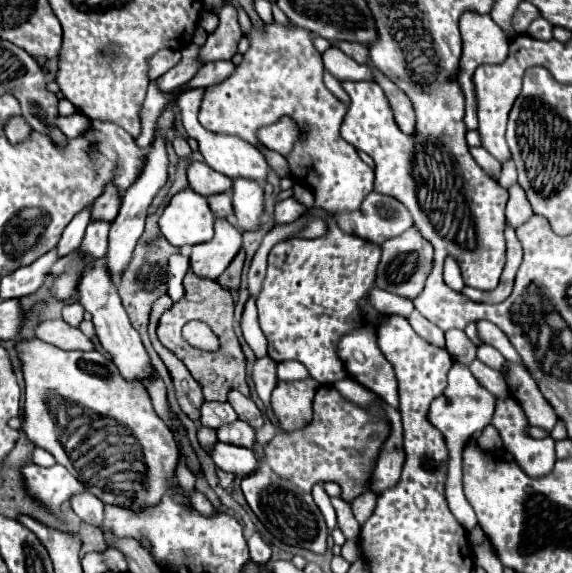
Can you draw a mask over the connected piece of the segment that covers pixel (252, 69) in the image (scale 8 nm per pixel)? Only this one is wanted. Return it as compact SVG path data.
M274 22L264 24L262 30L252 30L248 38L250 50L244 54L236 72L224 82L206 88L198 122L214 134L238 136L250 144L260 144L258 130L262 126L274 124L284 114L294 118L300 128L308 126L308 138L296 142L288 156L294 180L314 192L316 208L334 214L356 210L372 192L374 172L360 160L356 148L340 138L338 130L346 106L328 92L322 82L324 66L320 54L312 46L310 32Z

